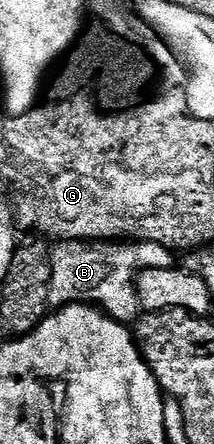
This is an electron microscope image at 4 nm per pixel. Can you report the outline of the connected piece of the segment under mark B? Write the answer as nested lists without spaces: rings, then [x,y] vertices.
[[[116,240],[61,241],[51,247],[50,253],[52,256],[52,297],[57,307],[87,304],[103,310],[115,322],[125,324],[132,324],[132,321],[135,323],[141,317],[139,314],[142,314],[140,295],[136,292],[138,275],[145,270],[170,270],[174,266],[174,262],[172,262],[173,251],[153,242],[128,240],[121,244]]]

